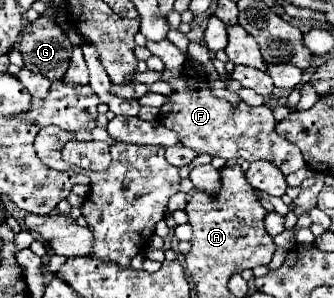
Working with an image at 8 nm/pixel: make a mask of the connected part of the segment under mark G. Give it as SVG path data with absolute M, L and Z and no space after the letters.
M38 17L28 23L22 31L18 49L24 57L24 67L50 81L64 77L72 57L68 35L50 17Z

